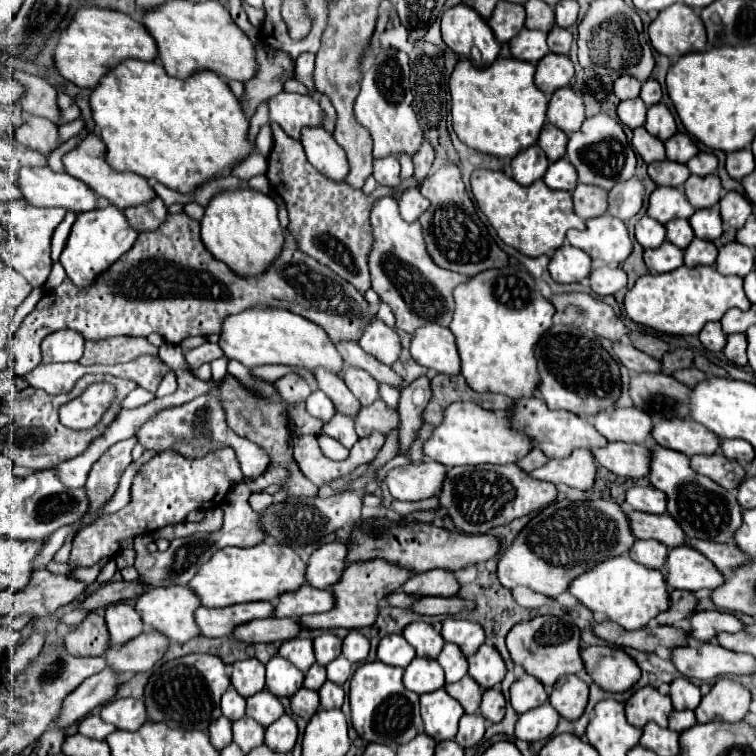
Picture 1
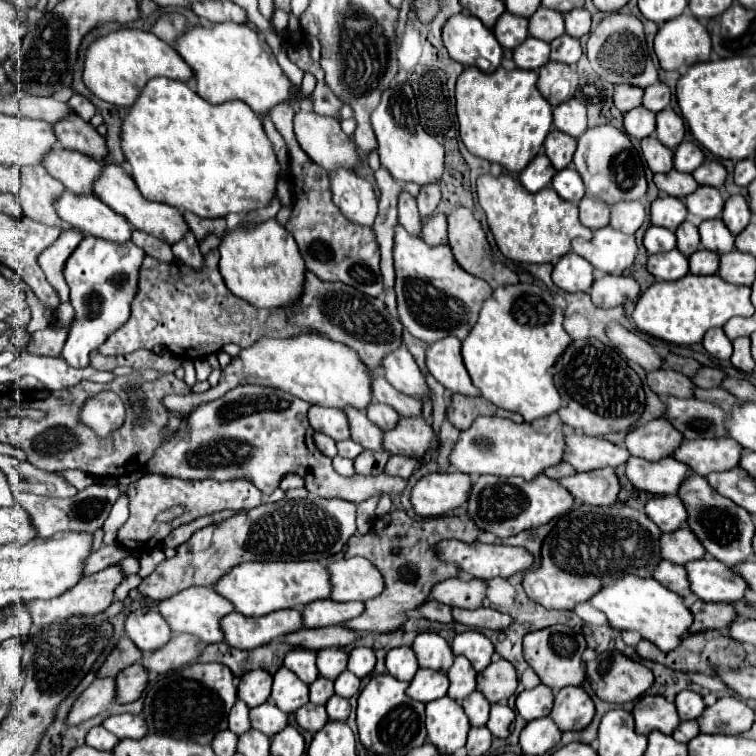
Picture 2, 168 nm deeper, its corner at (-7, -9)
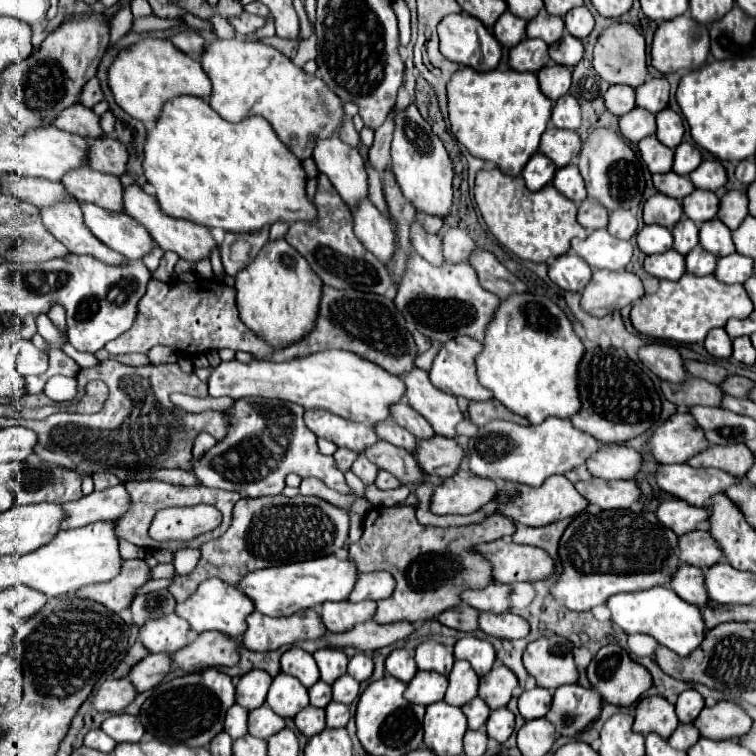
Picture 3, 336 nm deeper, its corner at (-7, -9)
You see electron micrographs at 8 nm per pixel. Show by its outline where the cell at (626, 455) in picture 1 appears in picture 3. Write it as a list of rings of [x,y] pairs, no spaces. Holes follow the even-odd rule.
[[[687,463],[659,465],[655,473],[655,481],[665,493],[679,497],[689,505],[697,505],[697,507],[705,507],[709,495],[723,493],[725,487],[729,487],[729,483],[737,483],[735,477],[727,475],[721,469],[713,469],[713,467],[695,469],[689,467]]]

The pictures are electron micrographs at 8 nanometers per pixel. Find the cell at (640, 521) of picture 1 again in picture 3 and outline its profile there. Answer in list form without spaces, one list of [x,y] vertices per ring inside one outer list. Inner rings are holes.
[[[691,531],[679,537],[679,561],[695,567],[711,567],[723,559],[721,549],[709,535],[709,531]]]

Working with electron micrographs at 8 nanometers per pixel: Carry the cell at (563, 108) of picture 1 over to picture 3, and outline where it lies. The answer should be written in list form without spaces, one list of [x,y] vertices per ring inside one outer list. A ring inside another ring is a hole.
[[[563,95],[553,105],[553,125],[559,129],[573,129],[577,131],[581,127],[581,107],[573,95]]]

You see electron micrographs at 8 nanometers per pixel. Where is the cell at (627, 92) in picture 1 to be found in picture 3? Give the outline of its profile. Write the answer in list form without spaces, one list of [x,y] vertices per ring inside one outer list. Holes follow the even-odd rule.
[[[611,85],[605,93],[605,105],[617,117],[629,113],[635,107],[635,89],[627,85]]]

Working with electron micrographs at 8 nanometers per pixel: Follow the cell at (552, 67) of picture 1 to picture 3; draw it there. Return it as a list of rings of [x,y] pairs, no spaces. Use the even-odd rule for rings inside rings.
[[[545,65],[539,73],[539,87],[541,91],[551,99],[557,101],[561,95],[565,95],[571,87],[571,71],[563,65]]]

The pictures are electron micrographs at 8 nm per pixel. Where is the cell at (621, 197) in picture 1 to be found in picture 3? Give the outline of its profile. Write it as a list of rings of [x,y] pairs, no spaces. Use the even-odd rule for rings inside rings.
[[[617,209],[609,213],[607,231],[619,239],[631,239],[637,233],[637,225],[637,217],[629,209]]]

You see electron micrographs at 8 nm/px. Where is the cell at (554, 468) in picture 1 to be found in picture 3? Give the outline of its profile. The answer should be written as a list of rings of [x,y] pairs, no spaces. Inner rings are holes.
[[[591,477],[589,481],[577,481],[575,489],[589,502],[586,511],[599,513],[609,509],[627,509],[639,499],[639,487],[635,481],[625,479],[601,479]]]

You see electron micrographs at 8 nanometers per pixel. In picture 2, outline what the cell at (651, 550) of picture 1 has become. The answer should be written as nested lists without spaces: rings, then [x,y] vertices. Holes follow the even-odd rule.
[[[661,561],[661,563],[657,565],[653,577],[655,577],[661,585],[669,587],[671,591],[675,591],[675,593],[681,595],[681,597],[691,595],[691,591],[689,591],[689,579],[687,579],[687,575],[685,575],[685,567],[681,567],[681,565],[675,565],[675,563],[671,563],[671,561]]]

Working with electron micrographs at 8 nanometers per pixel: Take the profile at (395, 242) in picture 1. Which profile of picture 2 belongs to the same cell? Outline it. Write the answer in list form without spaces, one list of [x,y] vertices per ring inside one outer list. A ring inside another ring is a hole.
[[[401,225],[395,227],[393,259],[397,313],[403,327],[425,343],[435,343],[449,335],[463,341],[477,323],[481,303],[489,299],[493,289],[483,279],[465,273],[447,245],[429,247],[423,239],[409,235]]]

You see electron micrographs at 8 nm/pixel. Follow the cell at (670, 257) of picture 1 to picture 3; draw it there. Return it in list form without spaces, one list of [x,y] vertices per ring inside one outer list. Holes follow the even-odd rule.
[[[675,249],[659,253],[659,255],[647,255],[645,271],[657,279],[679,281],[679,277],[685,273],[685,259]]]

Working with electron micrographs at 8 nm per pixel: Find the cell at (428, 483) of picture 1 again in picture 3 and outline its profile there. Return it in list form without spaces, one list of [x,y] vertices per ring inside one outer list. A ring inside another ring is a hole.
[[[455,473],[435,487],[429,511],[435,515],[469,515],[479,511],[481,505],[489,503],[493,499],[493,491],[497,491],[497,487],[493,487],[491,479],[465,477]]]

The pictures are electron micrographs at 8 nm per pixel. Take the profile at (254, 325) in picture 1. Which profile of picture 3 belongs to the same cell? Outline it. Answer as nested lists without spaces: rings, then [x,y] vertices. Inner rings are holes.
[[[343,349],[317,351],[307,357],[295,357],[283,363],[259,359],[253,359],[249,363],[221,363],[213,369],[207,385],[211,397],[229,395],[233,399],[241,399],[261,395],[267,399],[285,399],[305,409],[321,407],[339,417],[365,425],[375,425],[377,421],[387,419],[389,405],[397,403],[405,393],[405,385],[399,377],[381,371],[381,367],[377,367],[375,363],[369,363],[367,359],[361,359],[359,355]]]

